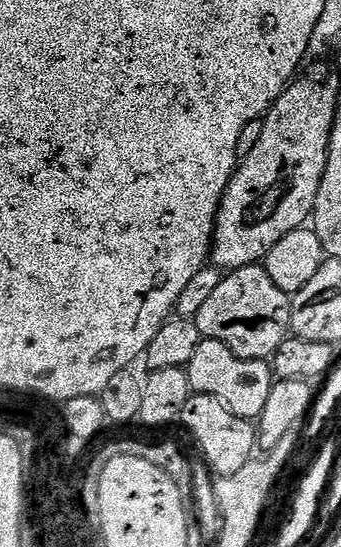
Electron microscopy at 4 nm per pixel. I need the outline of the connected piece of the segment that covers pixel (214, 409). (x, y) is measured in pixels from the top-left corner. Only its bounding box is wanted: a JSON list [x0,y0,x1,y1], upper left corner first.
[180,392,258,477]

